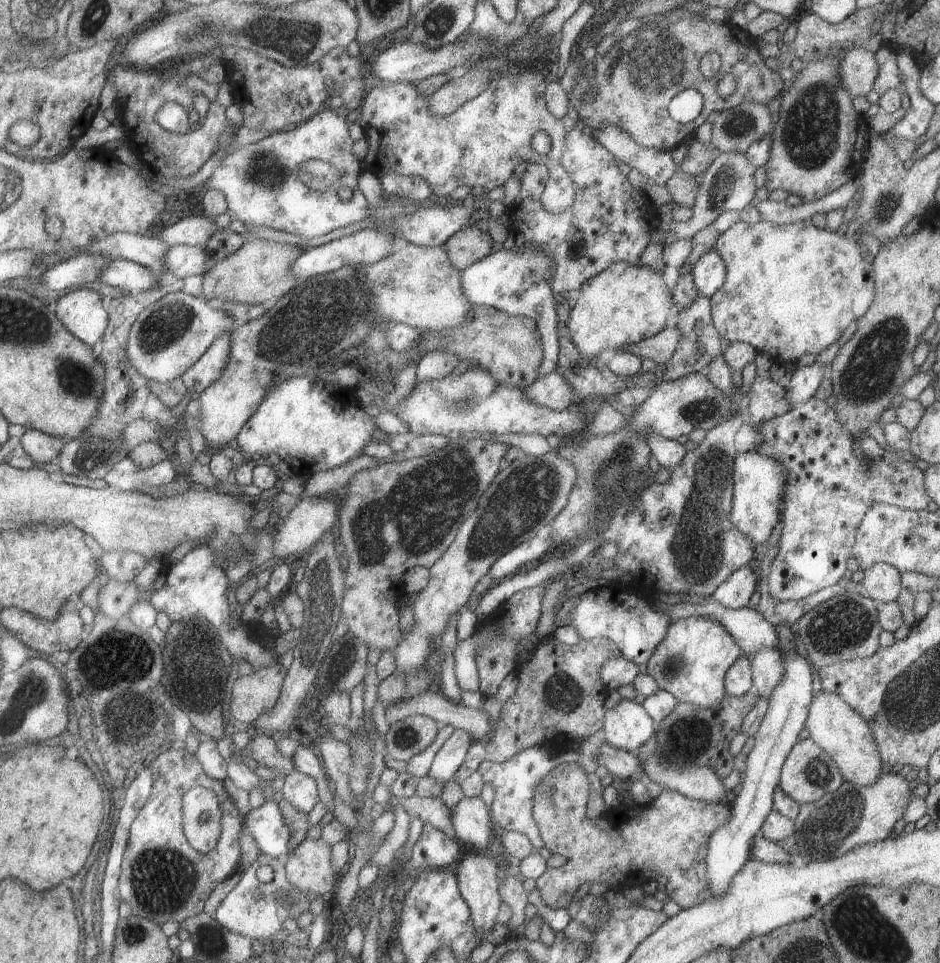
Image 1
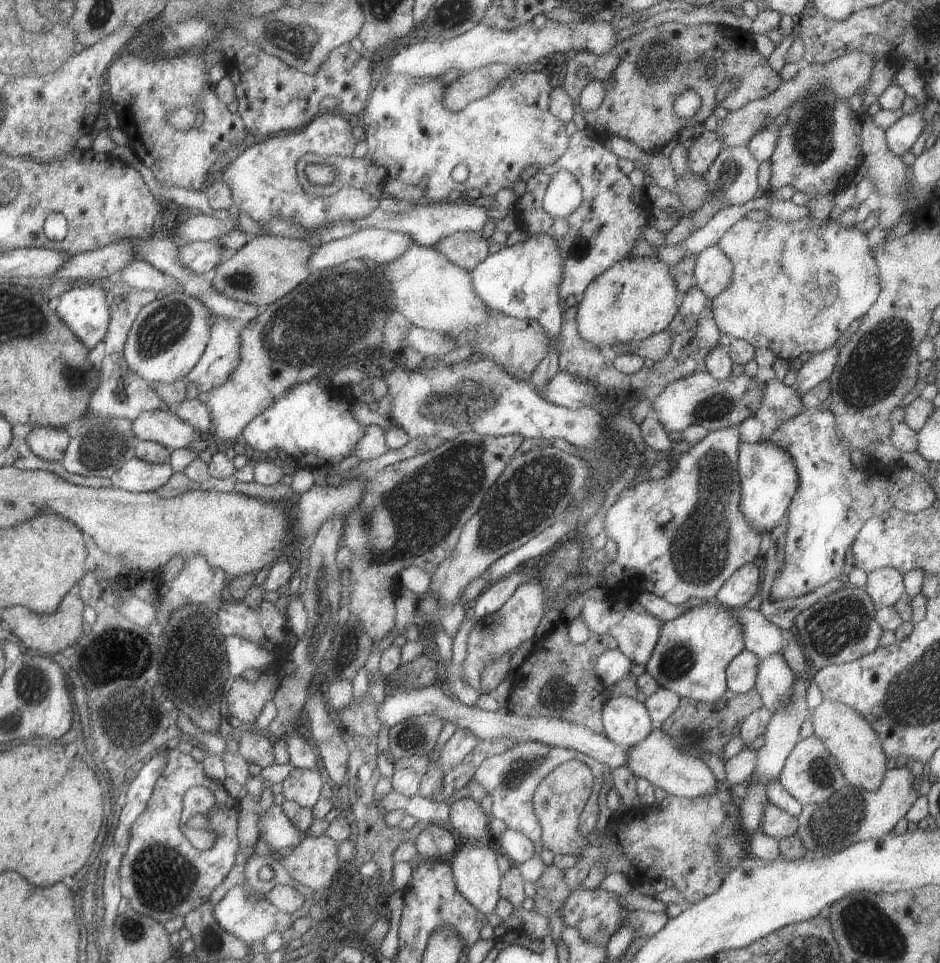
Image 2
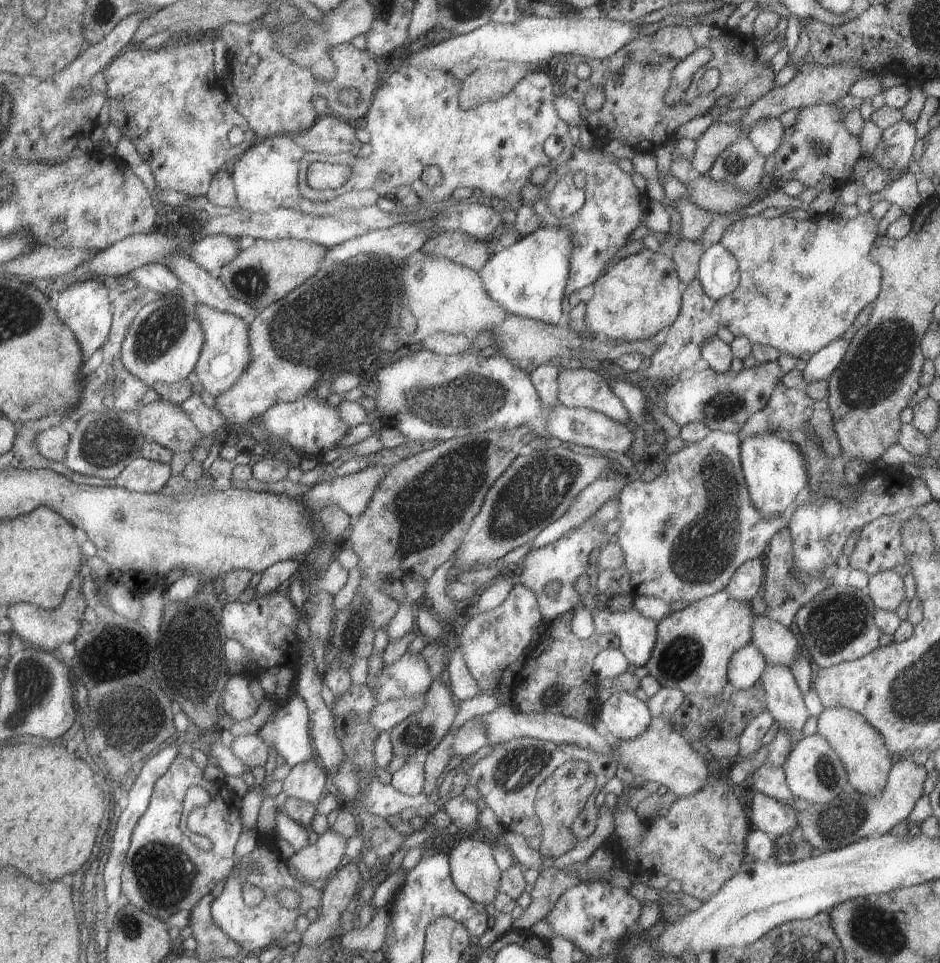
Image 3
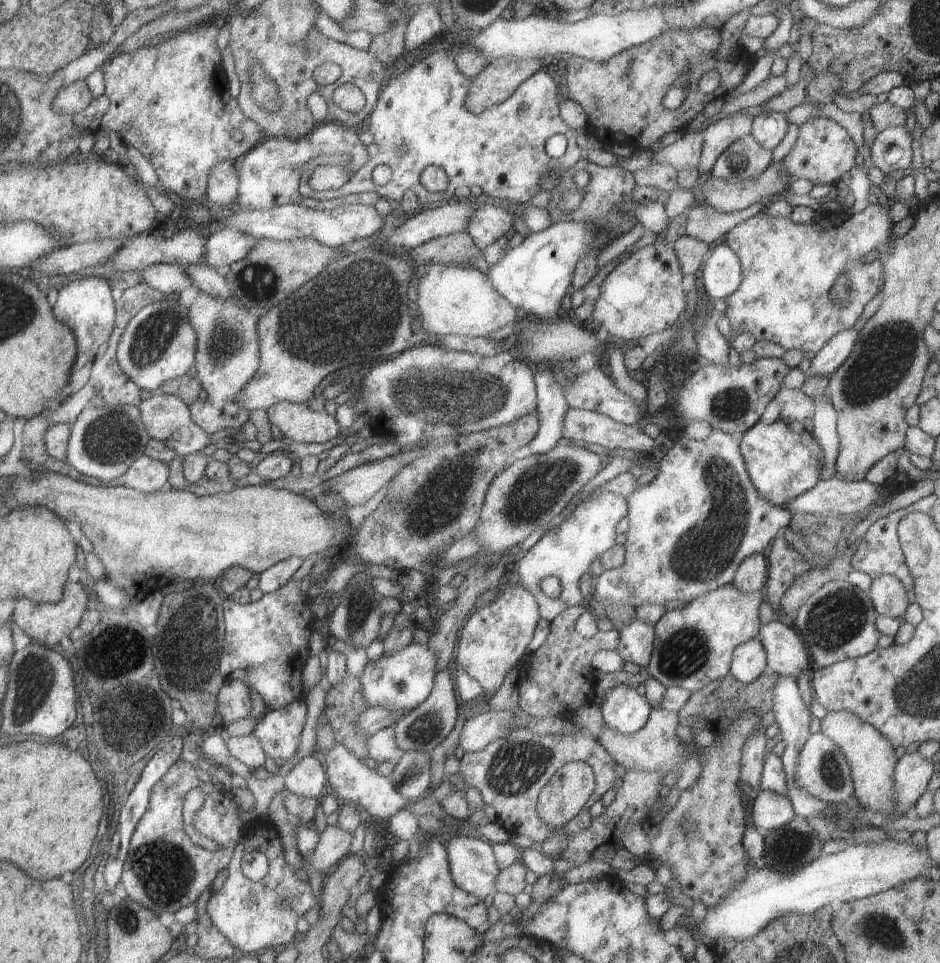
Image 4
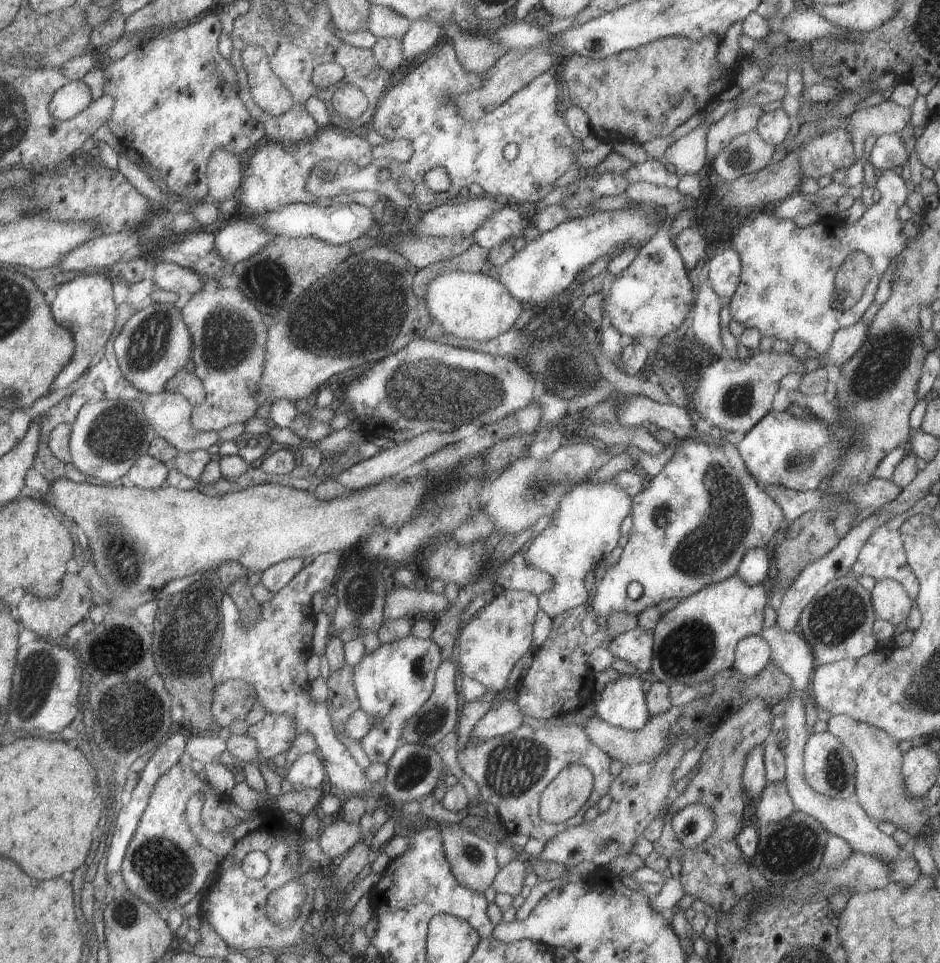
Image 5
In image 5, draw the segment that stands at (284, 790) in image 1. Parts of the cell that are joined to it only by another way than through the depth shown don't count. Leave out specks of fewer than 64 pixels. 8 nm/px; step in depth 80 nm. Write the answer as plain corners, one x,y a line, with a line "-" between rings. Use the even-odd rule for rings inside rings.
314,753
302,754
286,770
284,780
292,791
319,789
325,778
323,762

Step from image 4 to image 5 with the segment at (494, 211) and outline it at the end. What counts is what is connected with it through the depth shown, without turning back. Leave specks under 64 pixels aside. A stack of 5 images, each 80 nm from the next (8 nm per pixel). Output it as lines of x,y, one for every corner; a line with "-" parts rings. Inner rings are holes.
510,204
495,212
489,212
489,216
483,218
481,226
473,230
471,238
479,248
489,250
501,241
523,237
523,230
527,224
528,220
519,214
515,205

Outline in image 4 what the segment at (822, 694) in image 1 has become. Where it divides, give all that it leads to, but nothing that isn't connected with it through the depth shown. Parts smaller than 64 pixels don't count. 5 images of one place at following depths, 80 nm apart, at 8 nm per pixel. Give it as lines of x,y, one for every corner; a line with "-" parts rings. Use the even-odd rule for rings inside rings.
836,711
828,712
820,719
820,733
825,734
845,756
849,764
853,795
858,804
867,808
869,812
891,814
895,806
893,796
893,772
895,771
895,752
887,738
880,734
871,724
866,724
853,712

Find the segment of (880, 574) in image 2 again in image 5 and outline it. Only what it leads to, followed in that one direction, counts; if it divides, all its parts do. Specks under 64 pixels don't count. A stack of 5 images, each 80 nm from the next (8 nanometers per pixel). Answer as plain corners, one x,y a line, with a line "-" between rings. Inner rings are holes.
889,578
875,581
870,596
875,617
895,627
901,622
906,623
907,616
914,607
903,586

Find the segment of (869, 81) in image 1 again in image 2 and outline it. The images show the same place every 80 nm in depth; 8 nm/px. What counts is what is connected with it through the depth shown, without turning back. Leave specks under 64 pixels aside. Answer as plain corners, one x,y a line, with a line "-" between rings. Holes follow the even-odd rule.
856,51
847,52
827,63
802,65
791,80
783,81
769,96
747,102
745,106
741,106
737,110
729,110
725,117
718,121
715,131
719,140
721,140
721,144
723,144
721,148
747,146
755,132
759,132
761,128
772,124
777,115
784,112
785,108
791,106
793,102
801,100
805,94
811,94
811,92
817,92
817,90
827,90
837,98
847,99
852,95
859,94
859,92
863,93
867,88
872,68
873,58
863,52

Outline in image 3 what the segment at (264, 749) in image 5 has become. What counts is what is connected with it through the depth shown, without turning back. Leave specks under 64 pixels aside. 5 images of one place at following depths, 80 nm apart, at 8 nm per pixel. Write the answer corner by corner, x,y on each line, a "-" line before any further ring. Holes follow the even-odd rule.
293,694
286,702
276,707
273,717
255,733
267,746
273,746
276,754
283,757
289,766
296,765
311,757
311,738
307,732
310,728
308,719
308,708
306,702
297,694

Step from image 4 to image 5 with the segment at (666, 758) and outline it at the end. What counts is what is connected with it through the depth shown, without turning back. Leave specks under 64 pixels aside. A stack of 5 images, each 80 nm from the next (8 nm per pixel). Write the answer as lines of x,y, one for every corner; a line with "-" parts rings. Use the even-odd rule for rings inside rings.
673,706
669,708
667,712
663,714
655,714
648,719
648,722
640,730
629,731
621,730
611,724
607,724
601,718
596,715
591,716
587,722
585,722
585,734
587,738
591,740
598,748
601,748
609,758
617,760
625,766
625,764
645,764
653,758
657,758
659,754
665,754
665,746
671,737
670,726
679,721
681,715
681,708
679,706

